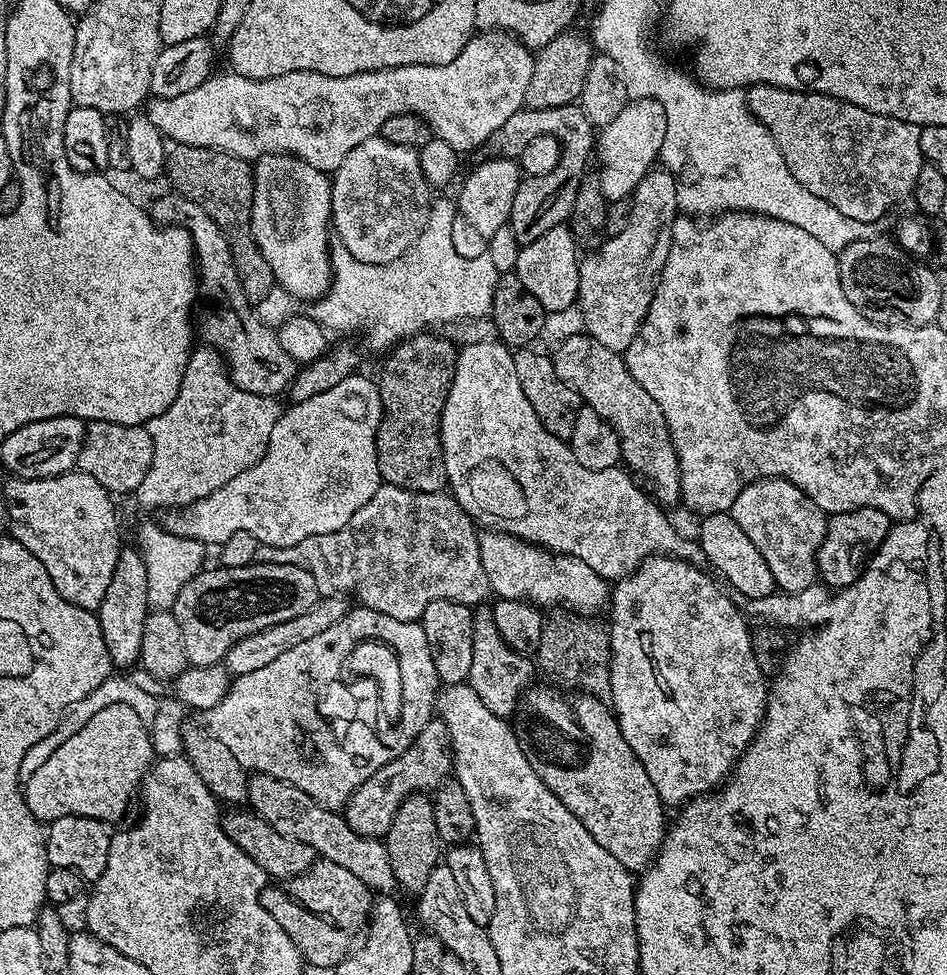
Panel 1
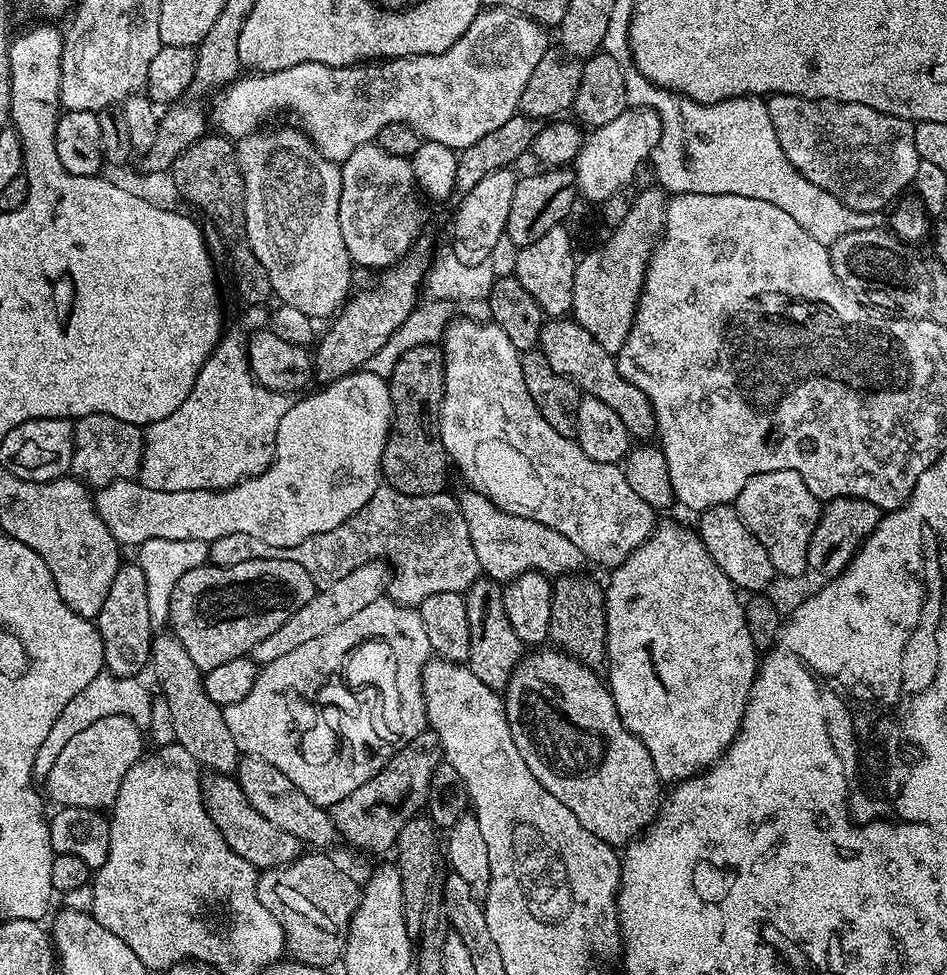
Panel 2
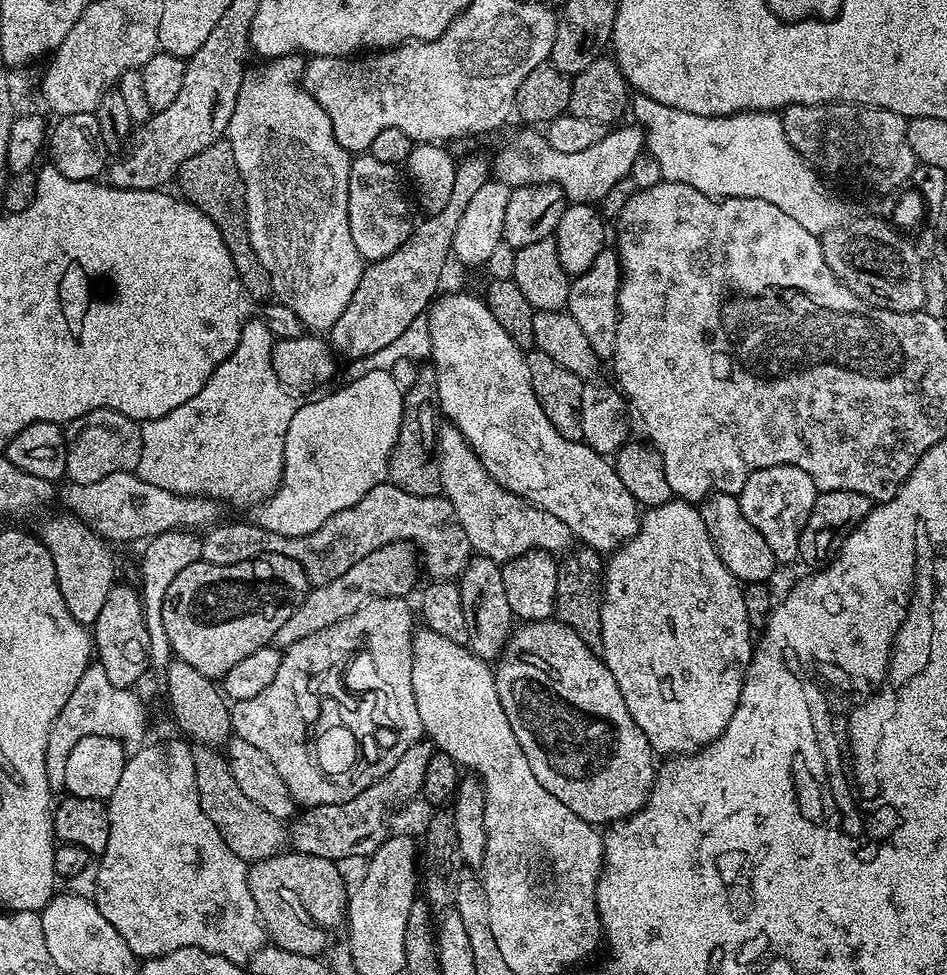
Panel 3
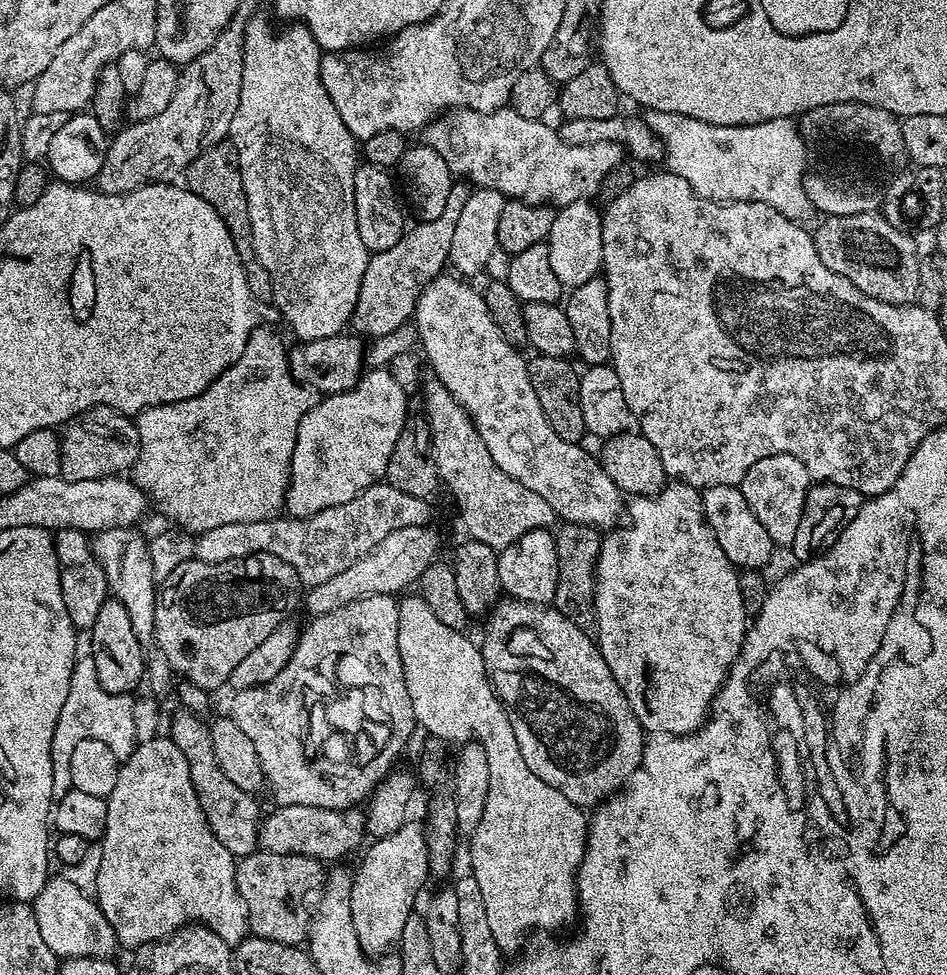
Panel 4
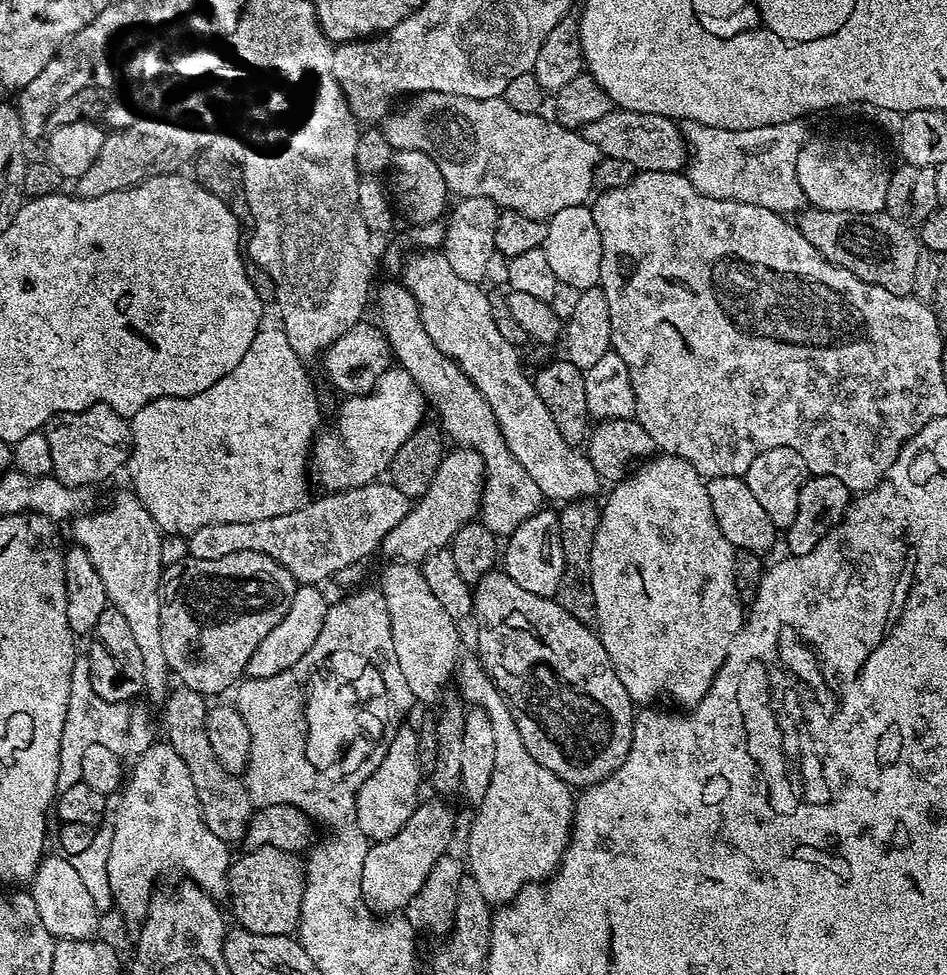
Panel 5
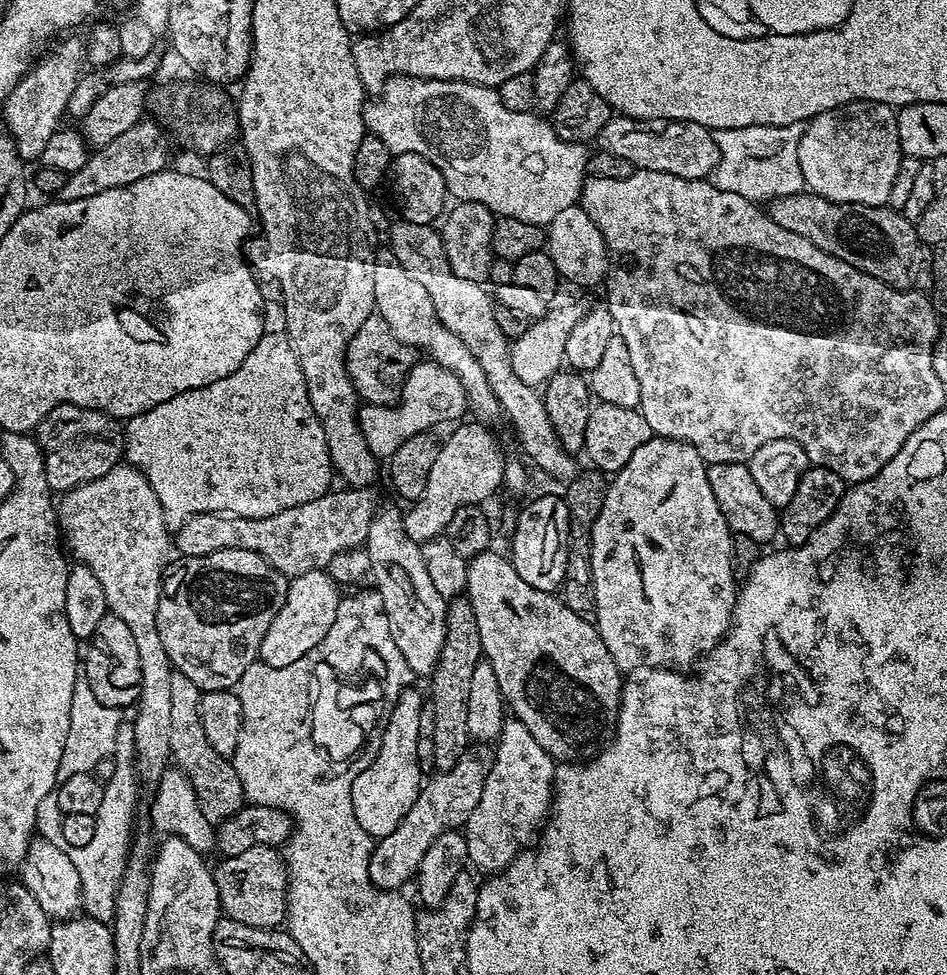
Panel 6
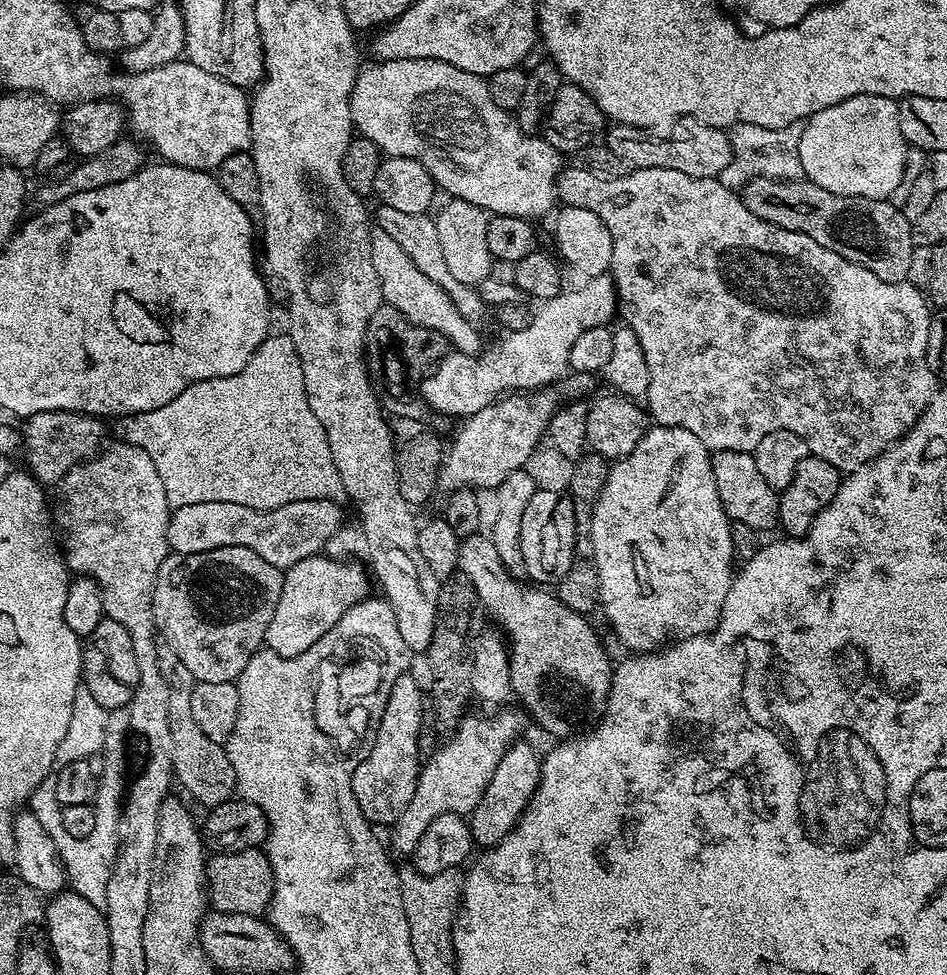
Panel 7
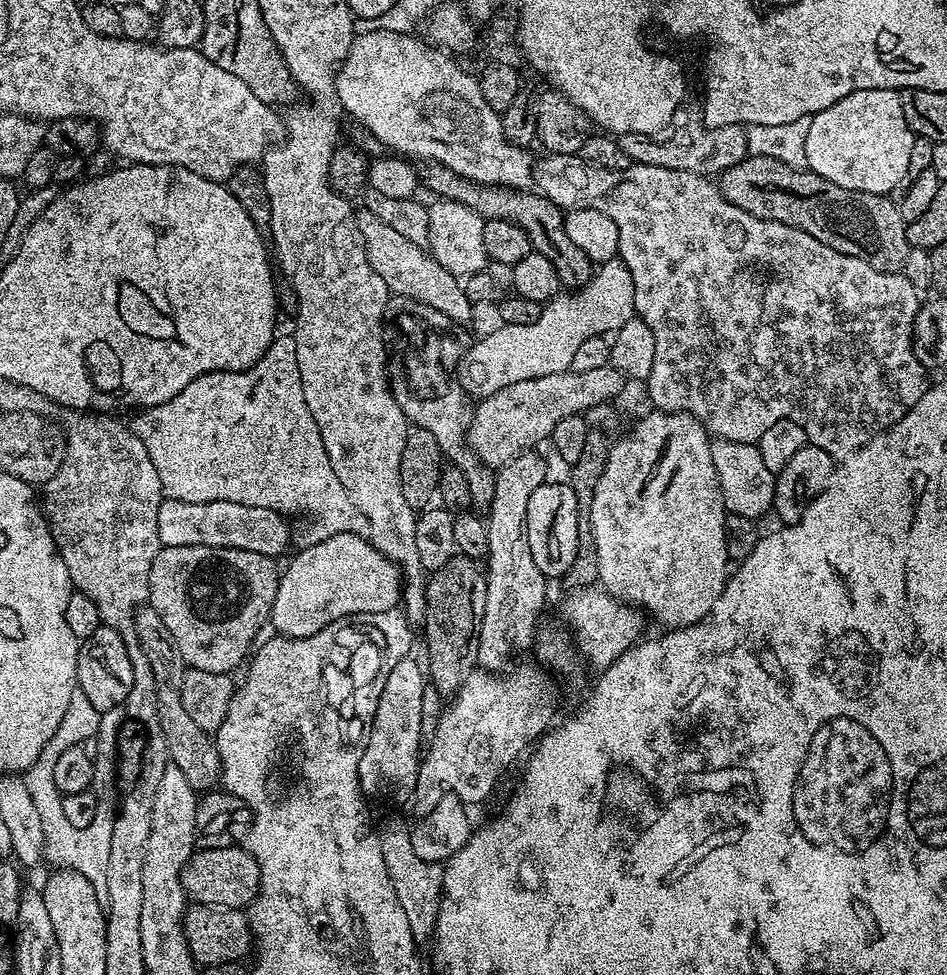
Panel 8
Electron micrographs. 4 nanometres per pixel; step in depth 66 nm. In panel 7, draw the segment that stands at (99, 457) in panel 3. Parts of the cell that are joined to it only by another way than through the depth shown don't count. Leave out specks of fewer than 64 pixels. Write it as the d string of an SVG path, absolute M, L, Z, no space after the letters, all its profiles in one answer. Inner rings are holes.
M39 412L27 417L22 425L22 453L27 471L32 473L42 486L59 485L60 479L65 476L77 462L83 462L96 455L100 451L104 440L104 428L99 419L94 416L86 416L82 412Z

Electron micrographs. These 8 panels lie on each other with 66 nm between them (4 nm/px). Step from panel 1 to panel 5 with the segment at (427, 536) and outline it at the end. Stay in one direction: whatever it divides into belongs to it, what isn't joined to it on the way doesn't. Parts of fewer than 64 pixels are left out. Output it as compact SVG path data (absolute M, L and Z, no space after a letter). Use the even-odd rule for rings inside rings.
M373 482L363 484L361 488L351 488L345 492L320 494L317 500L309 499L301 508L290 514L278 514L278 518L265 518L254 522L218 522L202 526L187 537L188 556L193 560L209 560L210 558L226 558L226 554L239 552L257 552L274 558L294 577L297 585L323 585L323 580L336 576L347 570L351 564L364 560L372 551L379 549L384 543L386 534L406 518L412 509L413 501L402 490L398 490L390 482Z

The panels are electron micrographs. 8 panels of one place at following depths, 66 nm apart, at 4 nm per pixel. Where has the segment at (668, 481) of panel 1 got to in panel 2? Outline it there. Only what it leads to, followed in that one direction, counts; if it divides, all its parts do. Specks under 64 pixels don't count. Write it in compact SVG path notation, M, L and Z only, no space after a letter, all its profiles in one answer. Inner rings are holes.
M548 318L545 319L540 331L540 342L538 350L554 366L558 374L562 374L571 384L575 384L581 393L598 398L610 406L622 418L629 437L638 438L637 441L644 442L656 436L656 419L654 410L642 390L626 378L616 365L616 357L611 352L602 350L594 338L590 338L590 330L586 330L572 318Z

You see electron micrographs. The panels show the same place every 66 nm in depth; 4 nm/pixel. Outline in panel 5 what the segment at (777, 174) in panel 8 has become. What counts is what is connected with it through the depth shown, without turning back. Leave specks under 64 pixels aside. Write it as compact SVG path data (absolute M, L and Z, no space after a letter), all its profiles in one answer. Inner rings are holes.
M808 206L795 217L794 223L802 238L806 238L806 242L810 242L810 246L814 246L814 250L831 264L850 270L850 274L858 274L862 282L890 290L890 294L912 295L914 270L918 266L922 245L917 233L903 219L889 216L885 211L862 214Z

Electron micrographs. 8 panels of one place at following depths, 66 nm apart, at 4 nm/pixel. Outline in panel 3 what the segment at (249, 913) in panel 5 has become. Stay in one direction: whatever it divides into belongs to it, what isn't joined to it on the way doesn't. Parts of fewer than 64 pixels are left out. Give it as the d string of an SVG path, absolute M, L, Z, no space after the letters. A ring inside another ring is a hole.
M281 850L275 856L255 861L248 870L248 885L254 898L254 906L258 906L260 921L264 924L267 939L275 947L290 950L290 954L319 957L320 952L328 948L328 932L343 925L346 920L349 889L344 889L344 876L339 872L337 861L318 858L314 854L306 854L295 850Z

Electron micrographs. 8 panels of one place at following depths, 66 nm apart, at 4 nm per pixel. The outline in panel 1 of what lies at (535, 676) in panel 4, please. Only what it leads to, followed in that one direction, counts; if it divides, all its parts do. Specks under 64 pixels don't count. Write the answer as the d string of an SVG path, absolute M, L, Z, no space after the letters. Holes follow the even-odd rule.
M551 683L529 687L520 698L518 711L514 716L516 737L526 754L526 762L534 766L534 774L546 782L546 786L594 834L594 842L602 846L609 854L614 854L626 871L633 874L643 873L656 858L660 844L664 840L666 805L660 800L646 766L630 748L630 742L622 738L622 730L609 705L601 697L589 696L579 690L565 690Z

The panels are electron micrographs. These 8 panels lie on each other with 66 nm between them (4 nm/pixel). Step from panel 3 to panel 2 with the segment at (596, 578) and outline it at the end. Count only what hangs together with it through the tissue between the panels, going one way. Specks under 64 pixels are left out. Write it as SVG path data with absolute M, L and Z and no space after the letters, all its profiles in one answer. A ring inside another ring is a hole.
M565 574L552 585L550 626L548 640L559 651L566 652L590 668L599 669L608 658L606 614L604 613L605 589L588 576Z

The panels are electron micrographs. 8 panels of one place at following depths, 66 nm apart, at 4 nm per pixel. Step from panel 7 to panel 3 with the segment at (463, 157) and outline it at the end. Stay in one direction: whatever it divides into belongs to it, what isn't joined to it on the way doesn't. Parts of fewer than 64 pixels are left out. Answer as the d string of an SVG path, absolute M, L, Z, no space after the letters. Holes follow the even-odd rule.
M616 126L611 130L605 131L604 136L598 142L594 142L594 146L589 146L587 150L582 150L578 154L558 154L558 150L554 150L548 142L547 135L538 133L536 130L524 130L528 132L520 132L500 153L497 154L496 160L494 156L494 176L501 184L508 185L509 189L525 188L531 184L557 184L564 192L565 197L573 204L591 204L604 199L607 191L615 186L618 182L629 179L633 175L632 167L636 164L640 152L645 151L646 141L644 138L644 129L639 126L631 126L632 128L620 128L624 126Z

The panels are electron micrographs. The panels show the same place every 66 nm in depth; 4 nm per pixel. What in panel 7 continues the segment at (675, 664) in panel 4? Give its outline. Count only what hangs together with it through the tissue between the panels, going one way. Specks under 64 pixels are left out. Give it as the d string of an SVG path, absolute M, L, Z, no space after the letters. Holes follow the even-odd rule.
M663 426L649 427L644 437L635 446L632 453L615 461L608 469L606 486L594 506L592 519L592 545L594 560L600 587L599 611L604 611L612 632L625 644L632 654L655 652L679 640L690 640L695 636L707 636L720 621L722 606L726 602L726 594L730 594L732 577L734 575L734 557L732 554L732 524L724 513L722 502L718 498L718 486L714 486L714 470L710 449L704 445L702 438L690 434L685 428L666 428Z

